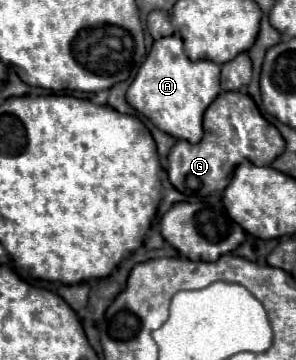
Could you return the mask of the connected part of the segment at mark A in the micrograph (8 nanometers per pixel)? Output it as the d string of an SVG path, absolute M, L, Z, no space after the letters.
M172 34L152 44L144 64L140 66L134 82L126 92L126 100L156 128L164 130L166 134L172 134L178 140L188 140L196 144L204 134L202 128L204 110L218 96L218 92L220 92L220 66L208 60L190 62L182 50L182 38L178 34Z

